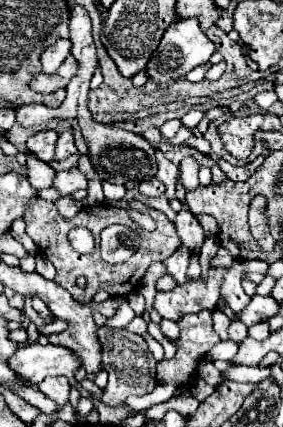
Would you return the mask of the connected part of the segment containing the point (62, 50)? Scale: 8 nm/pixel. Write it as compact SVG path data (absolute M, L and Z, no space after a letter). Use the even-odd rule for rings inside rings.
M69 38L51 44L51 46L41 54L43 72L45 72L45 74L53 74L53 70L57 70L57 66L61 66L61 62L69 56L69 50L71 50Z

